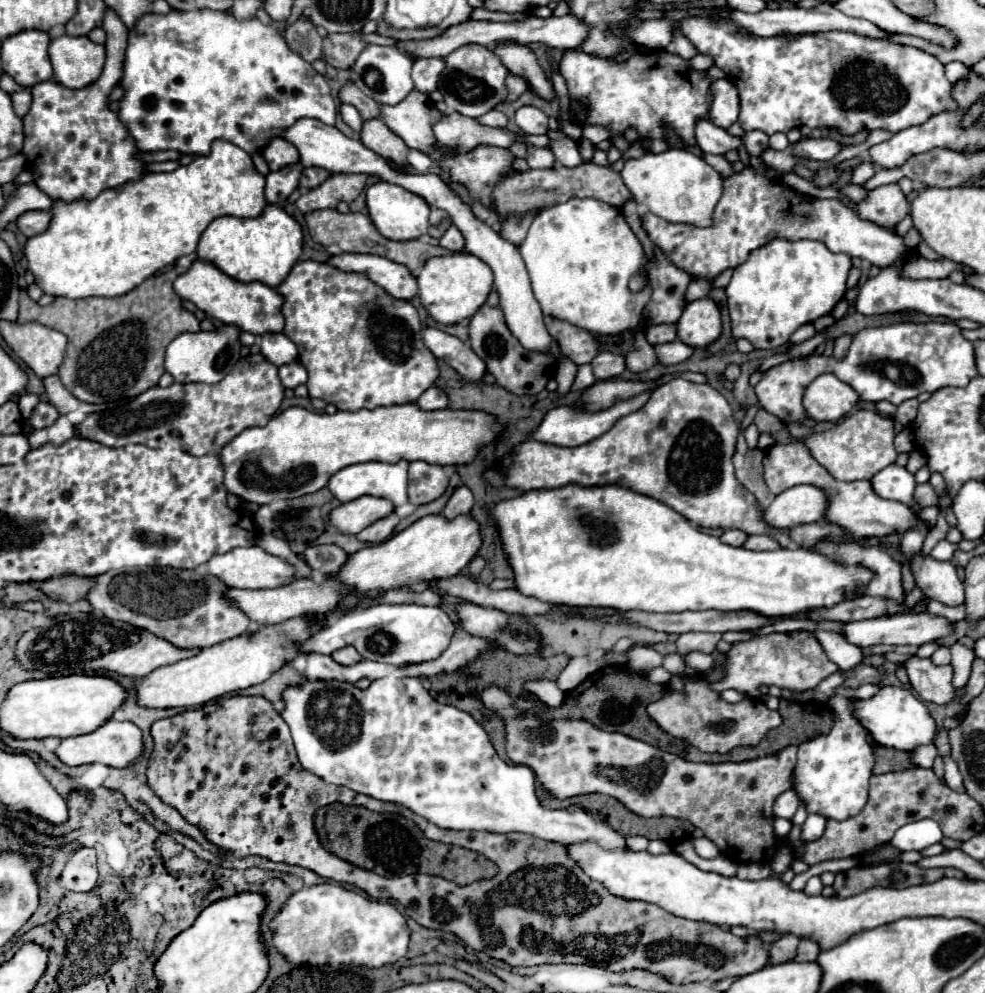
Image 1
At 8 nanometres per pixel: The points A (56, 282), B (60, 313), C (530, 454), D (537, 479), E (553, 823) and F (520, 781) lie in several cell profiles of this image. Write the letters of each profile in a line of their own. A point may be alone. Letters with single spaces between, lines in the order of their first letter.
A
B
C D
E F

